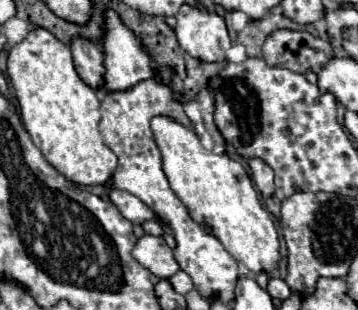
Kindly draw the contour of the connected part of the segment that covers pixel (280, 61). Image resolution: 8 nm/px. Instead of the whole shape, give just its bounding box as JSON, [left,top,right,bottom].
[263,30,333,72]

